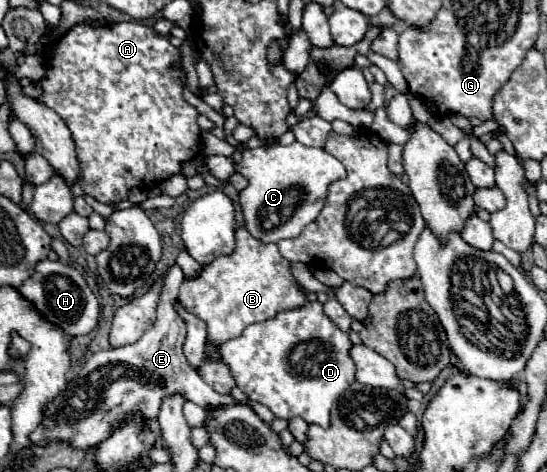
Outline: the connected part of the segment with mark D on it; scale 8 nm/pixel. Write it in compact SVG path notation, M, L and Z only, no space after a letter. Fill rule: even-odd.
M316 300L298 310L278 312L266 322L250 324L242 336L222 344L220 356L230 366L238 388L250 400L268 406L276 418L300 416L308 424L328 428L332 404L356 380L350 348L348 332L342 332ZM290 356L296 356L296 364L290 362Z

